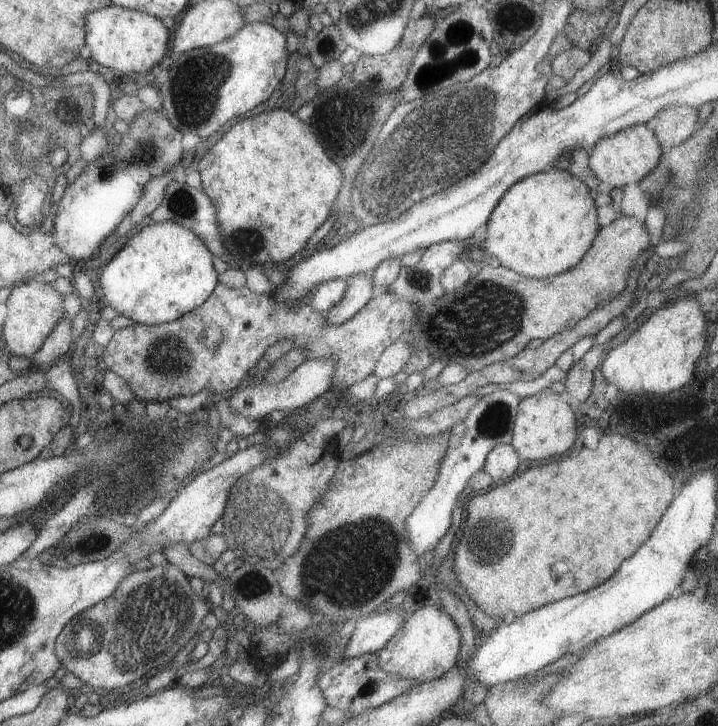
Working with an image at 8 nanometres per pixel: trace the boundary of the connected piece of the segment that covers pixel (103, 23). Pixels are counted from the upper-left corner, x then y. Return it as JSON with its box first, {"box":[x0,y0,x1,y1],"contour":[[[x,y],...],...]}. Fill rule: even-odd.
{"box":[84,5,168,73],"contour":[[[109,5],[85,15],[84,41],[90,50],[90,58],[119,72],[145,73],[153,66],[159,65],[167,54],[168,29],[161,20],[137,10]]]}

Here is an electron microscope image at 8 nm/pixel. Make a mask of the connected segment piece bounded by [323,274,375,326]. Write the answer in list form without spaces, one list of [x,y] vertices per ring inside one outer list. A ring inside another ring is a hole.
[[[354,274],[350,277],[351,284],[345,288],[343,298],[333,308],[323,313],[327,324],[331,326],[347,322],[375,293],[371,286],[371,274]]]

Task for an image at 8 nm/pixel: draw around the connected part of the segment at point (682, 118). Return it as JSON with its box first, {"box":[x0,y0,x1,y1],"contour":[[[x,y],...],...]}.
{"box":[646,104,698,148],"contour":[[[671,104],[659,110],[653,122],[647,122],[646,127],[652,130],[661,148],[677,146],[698,129],[697,109]]]}

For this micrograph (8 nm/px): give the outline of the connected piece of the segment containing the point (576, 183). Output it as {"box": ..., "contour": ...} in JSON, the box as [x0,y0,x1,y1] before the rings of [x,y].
{"box":[476,166,599,278],"contour":[[[553,166],[514,182],[493,207],[486,222],[486,232],[485,241],[476,248],[478,256],[511,268],[525,278],[547,278],[573,268],[582,259],[593,244],[599,225],[587,186],[567,170],[557,170]]]}

